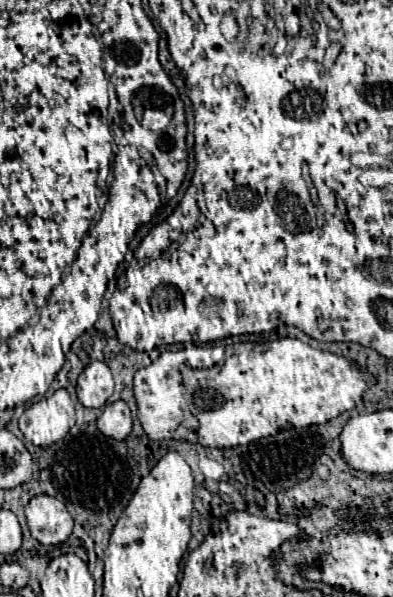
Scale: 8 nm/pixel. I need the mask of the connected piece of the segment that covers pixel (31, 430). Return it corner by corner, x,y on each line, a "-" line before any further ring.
67,390
33,402
19,420
19,430
35,446
51,446
65,438
75,424
75,406

